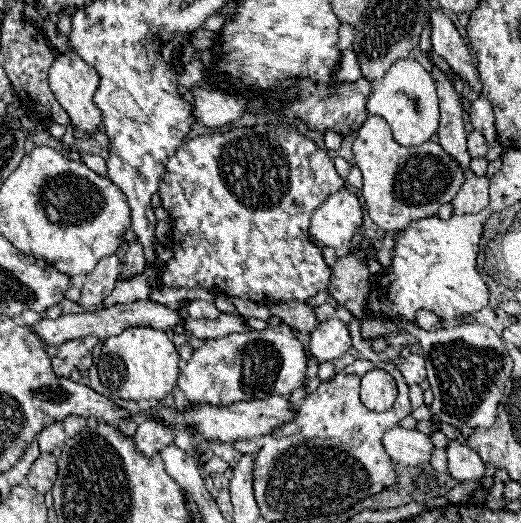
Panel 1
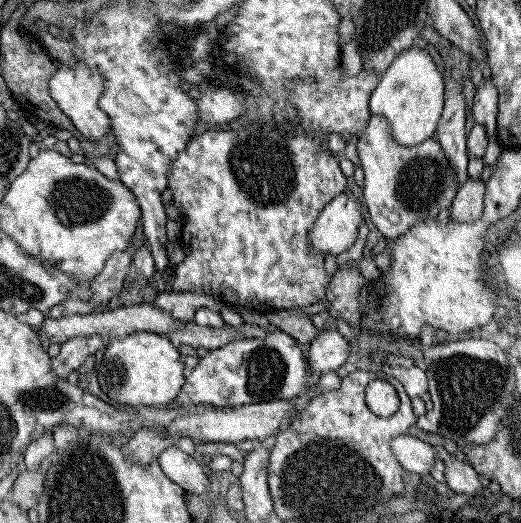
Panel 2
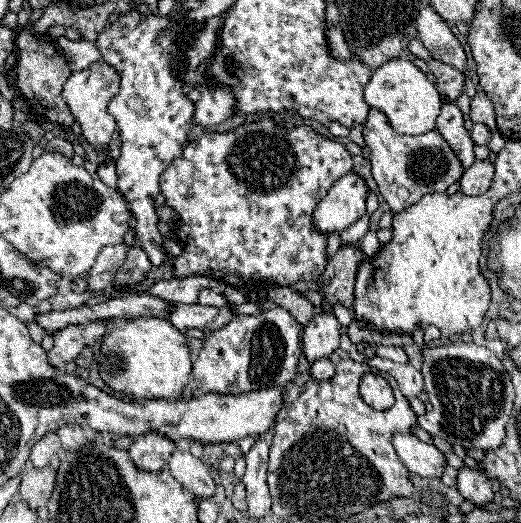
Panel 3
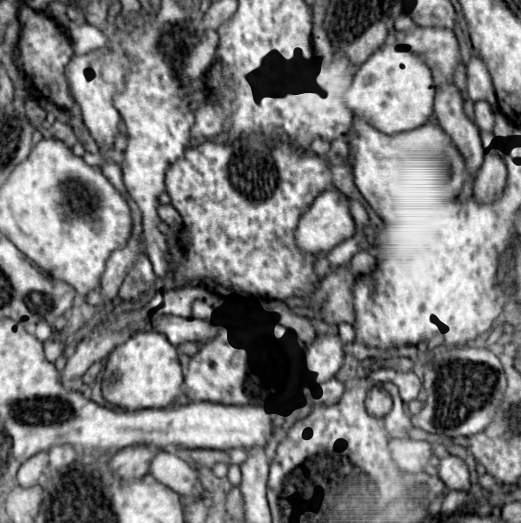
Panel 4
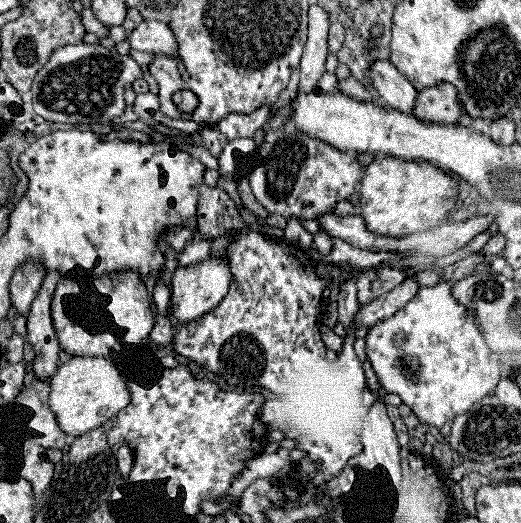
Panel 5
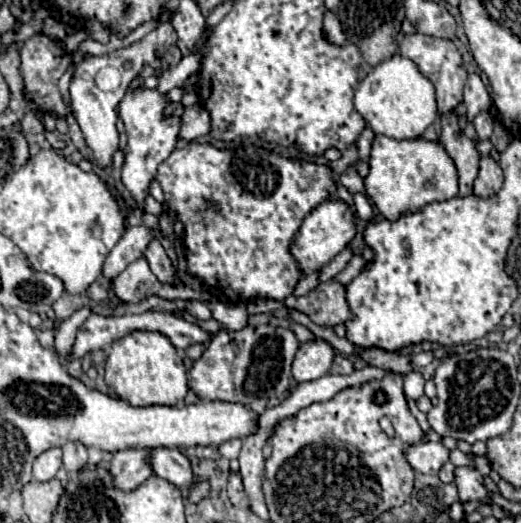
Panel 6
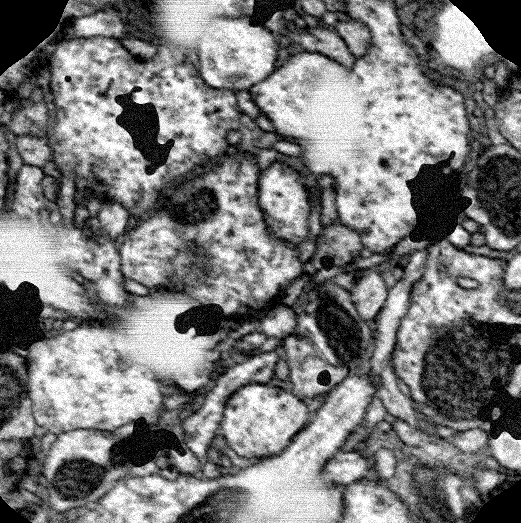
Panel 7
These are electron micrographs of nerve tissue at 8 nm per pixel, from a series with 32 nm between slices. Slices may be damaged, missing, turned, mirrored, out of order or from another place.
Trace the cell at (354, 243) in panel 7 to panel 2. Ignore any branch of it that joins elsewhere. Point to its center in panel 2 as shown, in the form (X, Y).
(347, 294)

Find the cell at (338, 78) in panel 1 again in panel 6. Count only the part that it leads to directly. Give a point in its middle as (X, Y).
(333, 31)

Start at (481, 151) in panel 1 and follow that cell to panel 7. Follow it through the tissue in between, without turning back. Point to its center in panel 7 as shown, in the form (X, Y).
(312, 4)

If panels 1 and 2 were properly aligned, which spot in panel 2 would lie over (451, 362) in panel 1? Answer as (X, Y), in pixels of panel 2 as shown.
(453, 377)

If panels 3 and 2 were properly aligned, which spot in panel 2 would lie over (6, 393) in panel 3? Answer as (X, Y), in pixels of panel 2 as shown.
(8, 399)

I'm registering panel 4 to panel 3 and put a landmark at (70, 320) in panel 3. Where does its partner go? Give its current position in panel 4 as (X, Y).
(84, 336)

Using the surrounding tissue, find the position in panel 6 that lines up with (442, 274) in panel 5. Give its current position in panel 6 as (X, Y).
(82, 298)

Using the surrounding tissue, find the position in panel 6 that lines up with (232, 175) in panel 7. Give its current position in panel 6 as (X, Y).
(304, 182)

